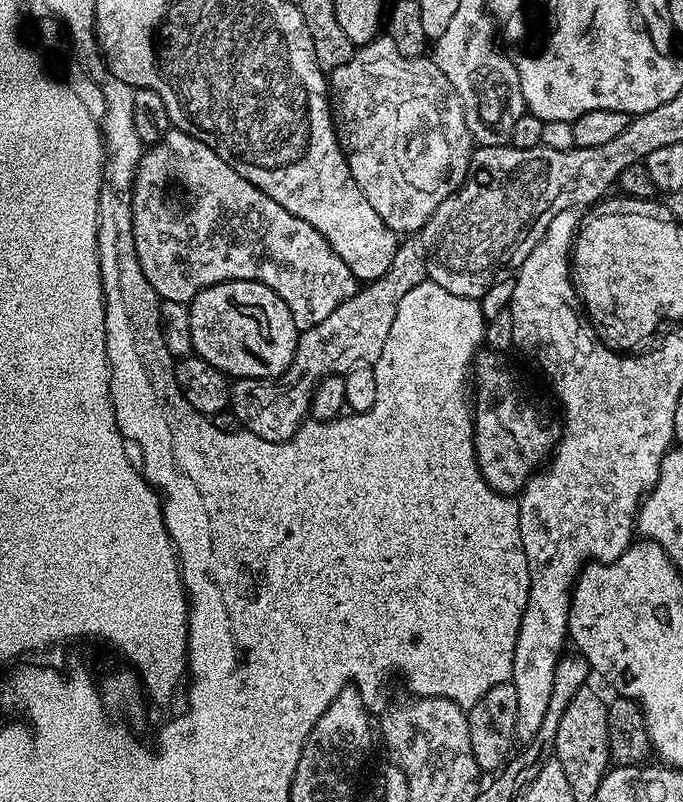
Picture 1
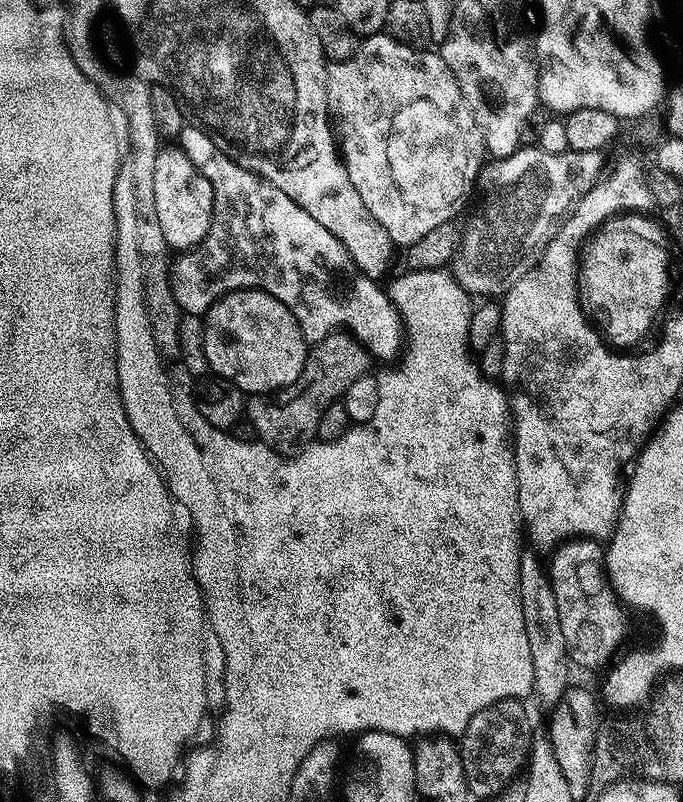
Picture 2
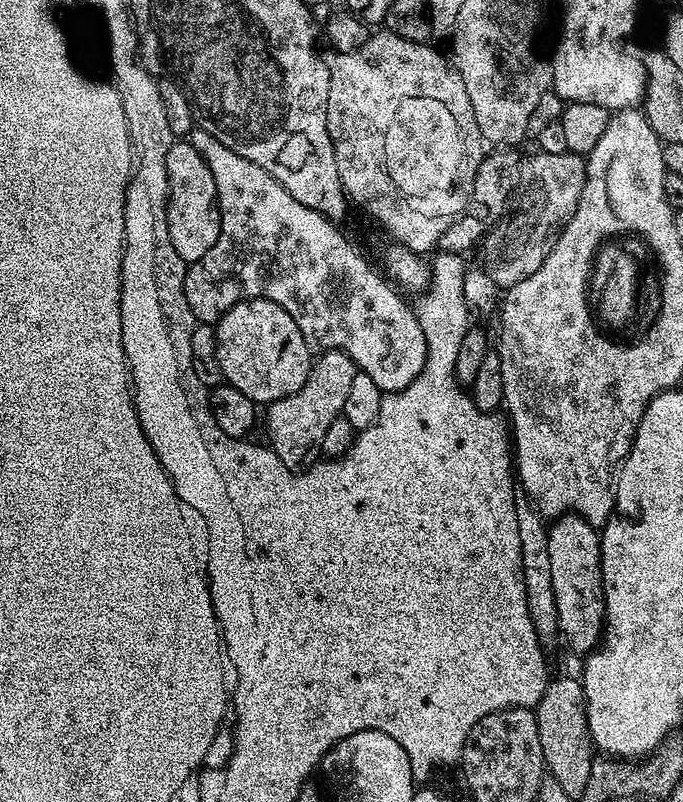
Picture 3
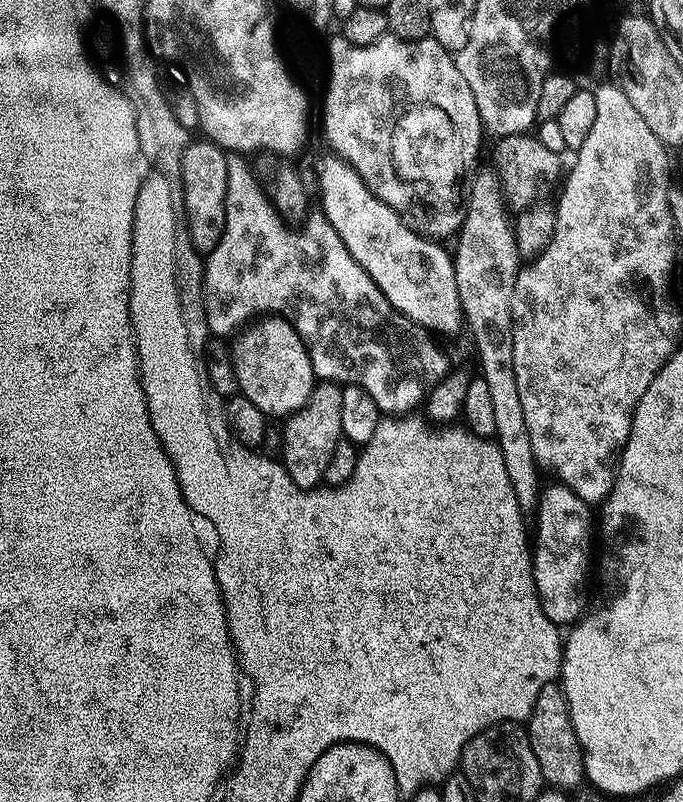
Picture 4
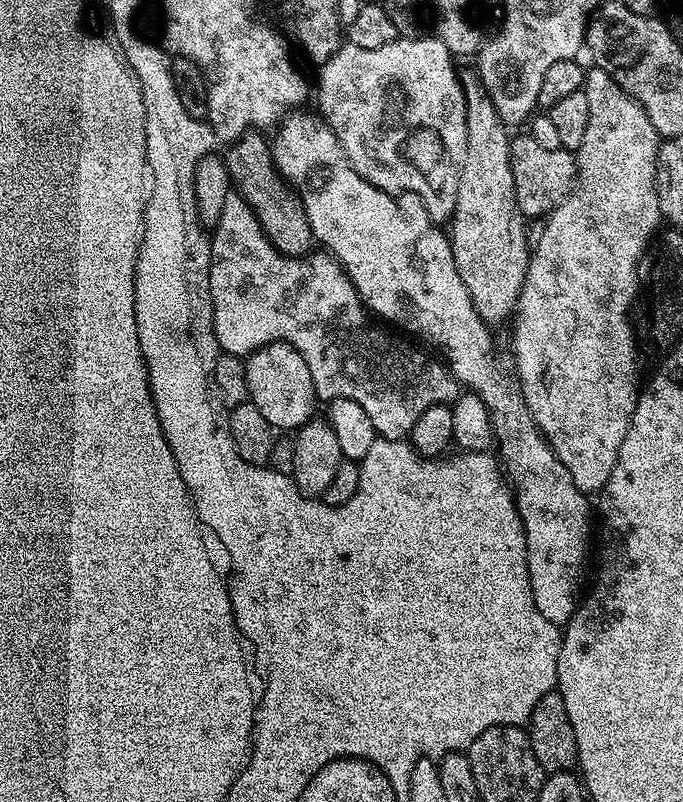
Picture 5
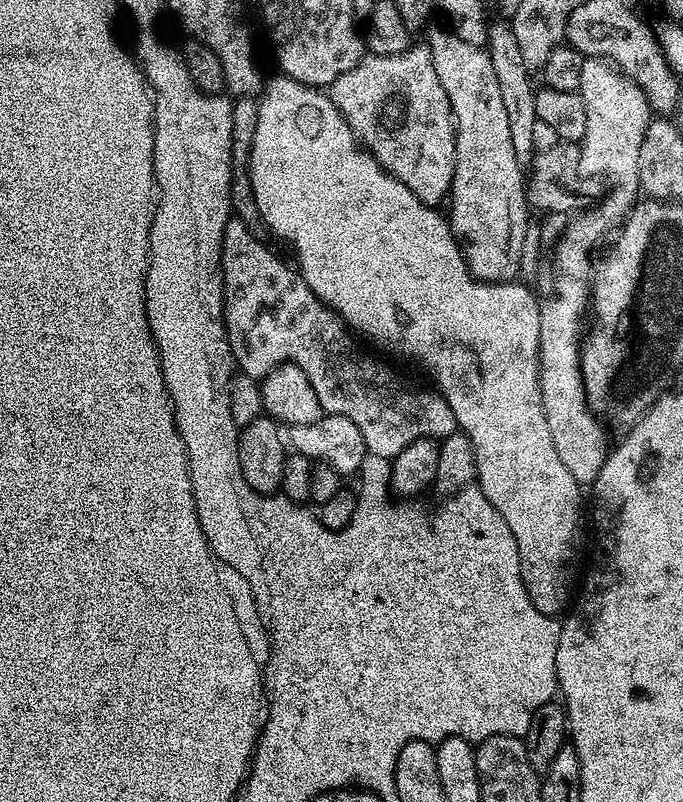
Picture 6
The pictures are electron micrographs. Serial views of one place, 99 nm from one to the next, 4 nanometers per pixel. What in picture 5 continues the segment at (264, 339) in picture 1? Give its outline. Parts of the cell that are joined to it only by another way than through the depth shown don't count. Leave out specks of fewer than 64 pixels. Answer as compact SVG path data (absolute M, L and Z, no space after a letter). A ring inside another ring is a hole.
M275 340L262 346L257 352L251 352L244 360L246 370L246 386L248 400L262 413L262 418L270 422L273 430L291 428L297 430L313 419L312 412L318 405L318 397L314 390L314 378L310 378L310 366L306 366L306 358L298 354L294 346L284 340Z

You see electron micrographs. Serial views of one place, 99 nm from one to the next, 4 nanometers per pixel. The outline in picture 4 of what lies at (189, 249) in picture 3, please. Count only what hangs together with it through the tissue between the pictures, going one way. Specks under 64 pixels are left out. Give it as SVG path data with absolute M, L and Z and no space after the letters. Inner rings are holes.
M200 138L200 141L191 141L184 148L180 159L180 194L182 197L182 208L186 210L184 220L186 232L190 234L189 243L197 252L207 254L212 252L214 246L221 240L225 230L225 198L226 198L226 166L228 165L227 153L212 141Z

